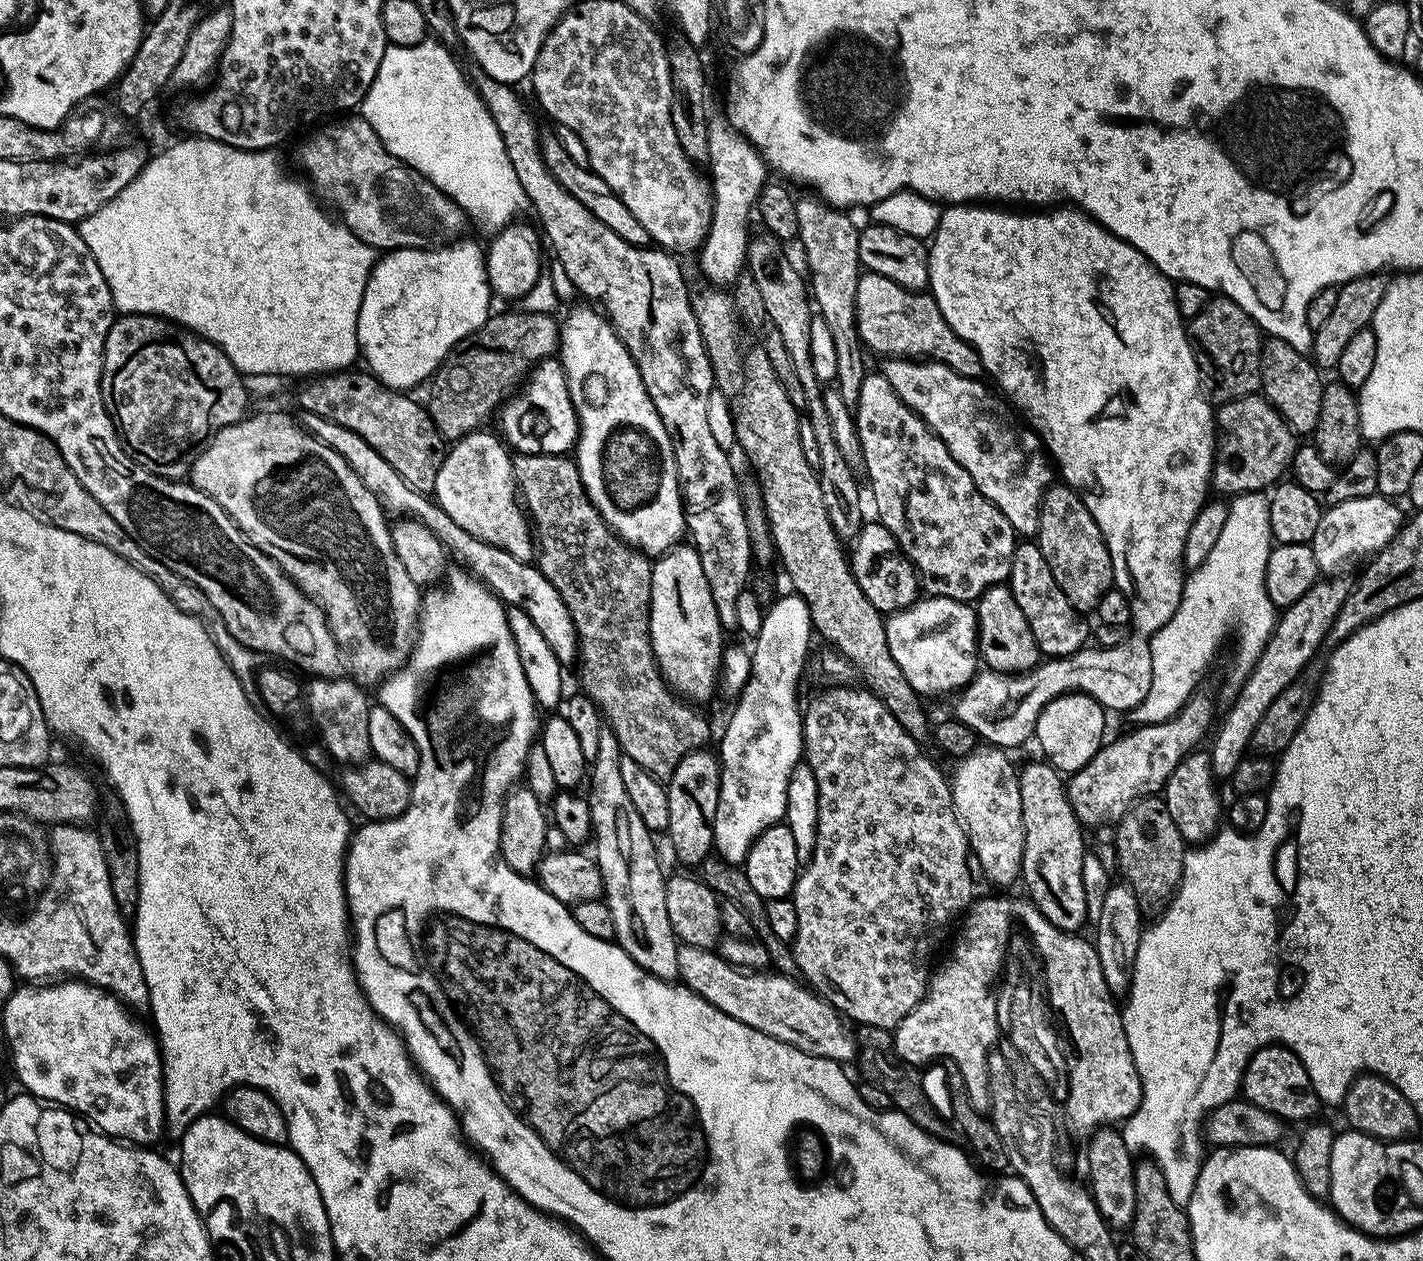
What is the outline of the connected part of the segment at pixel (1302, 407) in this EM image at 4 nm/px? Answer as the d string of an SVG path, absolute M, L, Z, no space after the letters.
M1277 336L1265 339L1260 349L1260 383L1264 399L1271 402L1291 426L1297 437L1315 433L1318 414L1322 411L1322 390L1325 381L1320 380L1321 369L1305 353L1294 350L1290 342L1282 342Z

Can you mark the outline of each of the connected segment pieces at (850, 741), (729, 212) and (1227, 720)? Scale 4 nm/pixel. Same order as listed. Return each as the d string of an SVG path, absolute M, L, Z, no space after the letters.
M863 686L828 688L825 692L818 693L809 702L808 708L806 704L802 719L804 721L803 755L818 778L818 830L812 856L797 875L796 886L792 889L790 897L794 902L794 910L798 910L798 930L795 938L790 941L792 956L796 960L797 971L806 981L807 987L823 996L849 1021L857 1020L857 1025L860 1026L869 1024L892 1030L902 1022L906 1014L910 1014L910 1010L914 1010L914 1006L918 1006L918 1002L928 991L930 972L929 969L924 969L928 964L924 956L930 955L939 946L940 935L943 934L944 927L951 922L952 915L955 912L963 913L973 903L974 879L967 866L967 860L970 857L968 836L964 833L964 825L960 823L956 807L952 804L949 777L940 773L939 766L920 749L923 748L921 741L906 734L906 730L896 721L894 714L886 710L886 706L873 692L869 692Z
M724 118L713 119L710 126L710 154L706 164L712 167L710 184L714 195L714 211L712 226L698 252L700 268L709 283L732 286L747 265L750 241L748 219L751 216L753 219L755 202L765 184L769 183L770 169L743 132L732 127Z
M1337 574L1331 578L1317 579L1316 583L1298 598L1290 607L1279 613L1273 627L1271 636L1268 637L1266 646L1252 668L1252 672L1239 685L1240 693L1236 701L1228 708L1228 713L1219 721L1214 735L1211 737L1212 748L1212 774L1217 778L1230 778L1234 770L1240 767L1240 761L1245 759L1249 751L1254 726L1262 722L1262 714L1270 707L1270 702L1286 690L1286 686L1297 683L1301 679L1300 671L1316 656L1320 647L1325 647L1330 626L1334 626L1334 618L1338 618L1338 610L1342 610L1342 602L1346 602L1350 591L1350 584L1344 581L1343 575Z

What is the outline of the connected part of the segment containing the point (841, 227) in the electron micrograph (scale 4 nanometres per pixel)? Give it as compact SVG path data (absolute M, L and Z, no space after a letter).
M814 194L808 195L801 195L796 203L799 228L797 239L808 260L813 303L819 317L830 326L831 338L834 339L838 395L848 408L854 410L860 398L862 382L868 373L868 366L864 362L866 354L856 328L857 282L862 272L858 254L861 231L859 227L856 228L849 213L825 203Z

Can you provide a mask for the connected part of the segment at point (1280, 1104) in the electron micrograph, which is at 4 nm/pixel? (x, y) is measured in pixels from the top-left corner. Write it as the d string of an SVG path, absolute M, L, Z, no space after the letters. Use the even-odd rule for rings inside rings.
M1280 1044L1259 1048L1252 1055L1244 1071L1242 1096L1254 1106L1262 1106L1262 1110L1270 1110L1270 1114L1280 1117L1285 1122L1311 1121L1315 1117L1312 1115L1322 1108L1318 1094L1310 1082L1310 1074L1306 1066L1302 1066L1300 1059Z

